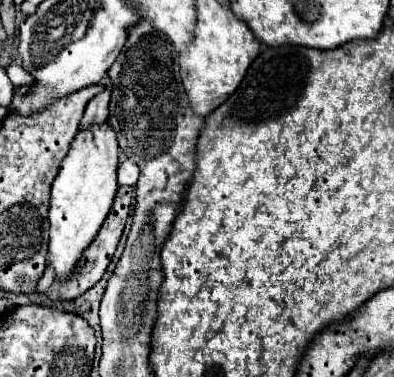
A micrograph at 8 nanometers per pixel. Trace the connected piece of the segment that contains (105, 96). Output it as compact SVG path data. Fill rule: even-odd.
M105 86L105 92L93 96L85 108L83 120L81 120L81 128L87 128L91 124L101 124L109 118L109 98L111 98L111 86Z

